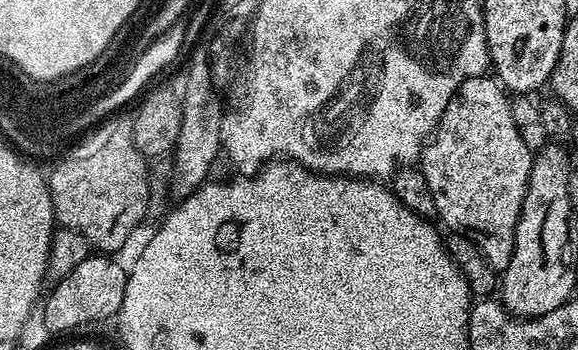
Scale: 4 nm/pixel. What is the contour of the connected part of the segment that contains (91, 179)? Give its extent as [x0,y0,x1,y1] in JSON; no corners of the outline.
[49,115,151,255]

